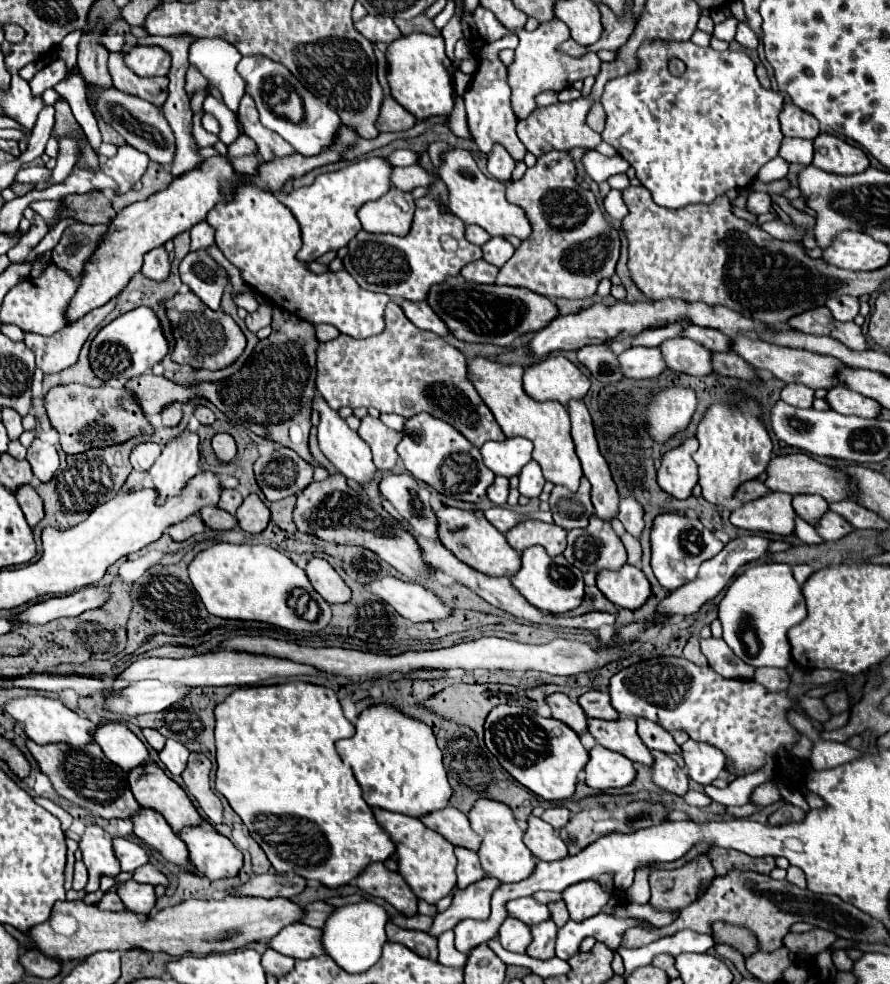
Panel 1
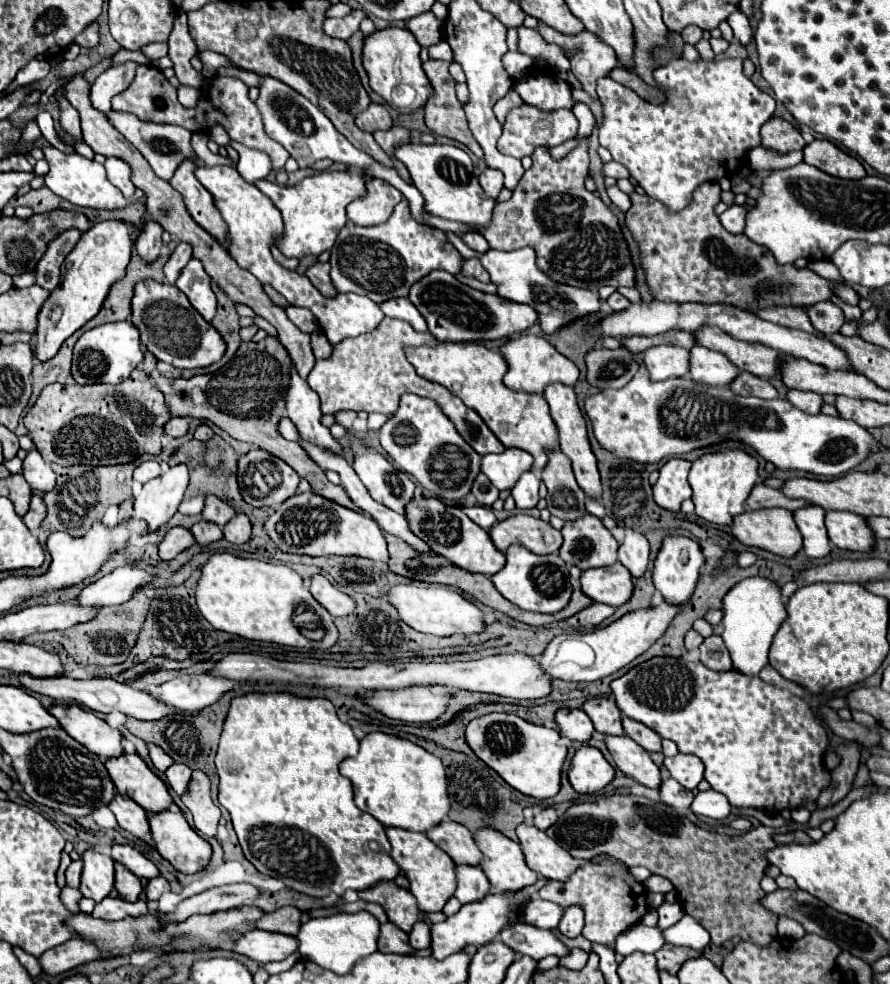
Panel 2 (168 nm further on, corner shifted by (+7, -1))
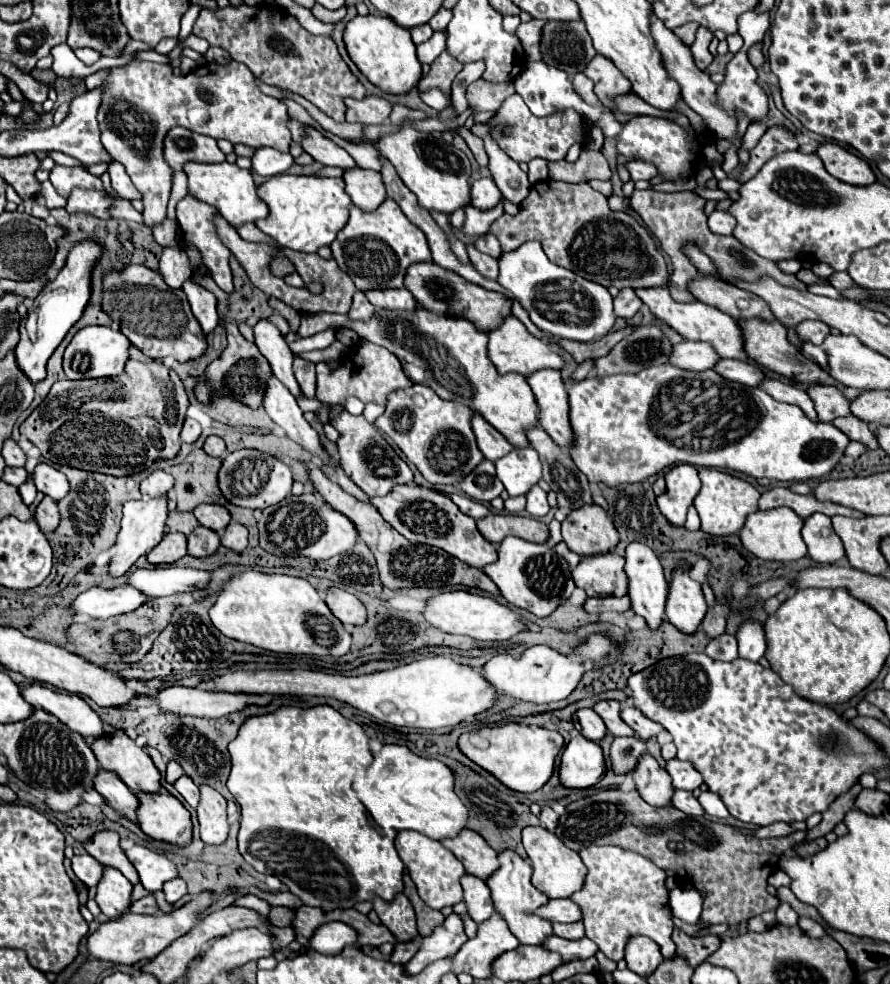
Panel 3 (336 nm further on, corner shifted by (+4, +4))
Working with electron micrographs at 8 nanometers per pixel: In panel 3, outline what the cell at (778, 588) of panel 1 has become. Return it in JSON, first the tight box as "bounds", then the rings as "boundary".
{"bounds":[737,617,767,661],"boundary":[[[747,617],[737,629],[739,657],[747,661],[759,661],[767,651],[767,637],[763,625],[755,617]]]}

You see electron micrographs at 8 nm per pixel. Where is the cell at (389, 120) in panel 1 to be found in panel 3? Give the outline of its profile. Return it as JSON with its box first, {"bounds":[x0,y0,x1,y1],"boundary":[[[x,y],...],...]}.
{"bounds":[345,95,391,125],"boundary":[[[369,95],[361,101],[345,99],[347,105],[347,121],[363,123],[363,125],[383,125],[389,119],[391,103],[383,97]]]}

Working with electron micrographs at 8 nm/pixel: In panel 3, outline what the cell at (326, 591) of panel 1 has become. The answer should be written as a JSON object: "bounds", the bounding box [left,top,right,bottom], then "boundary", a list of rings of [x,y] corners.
{"bounds":[323,587,365,625],"boundary":[[[329,587],[323,593],[323,599],[331,613],[345,625],[363,625],[365,623],[365,605],[349,591],[339,587]]]}

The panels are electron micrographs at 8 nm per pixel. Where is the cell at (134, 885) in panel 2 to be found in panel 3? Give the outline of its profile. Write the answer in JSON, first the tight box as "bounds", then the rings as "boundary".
{"bounds":[85,831,139,885],"boundary":[[[99,831],[85,843],[85,849],[99,863],[119,869],[133,885],[139,883],[139,875],[135,875],[135,867],[131,867],[131,861],[125,857],[123,849],[119,847],[119,835],[117,833]]]}

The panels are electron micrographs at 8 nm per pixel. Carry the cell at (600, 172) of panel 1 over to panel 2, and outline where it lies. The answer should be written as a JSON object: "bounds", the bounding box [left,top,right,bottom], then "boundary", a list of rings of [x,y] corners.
{"bounds":[604,162,630,178],"boundary":[[[608,162],[604,164],[604,176],[612,176],[612,178],[630,178],[630,172],[618,164],[618,162]]]}

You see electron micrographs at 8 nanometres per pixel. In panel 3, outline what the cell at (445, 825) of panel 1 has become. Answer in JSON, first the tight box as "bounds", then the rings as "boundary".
{"bounds":[441,827,499,879],"boundary":[[[467,827],[459,831],[457,837],[443,839],[441,843],[465,865],[471,875],[487,879],[499,867],[497,851],[491,849],[481,835],[475,835],[475,831]]]}

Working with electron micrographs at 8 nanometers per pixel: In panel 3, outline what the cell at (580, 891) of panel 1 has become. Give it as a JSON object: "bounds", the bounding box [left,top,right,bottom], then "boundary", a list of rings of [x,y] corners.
{"bounds":[553,923,585,939],"boundary":[[[553,923],[553,933],[565,939],[583,939],[585,937],[585,927],[583,923]]]}

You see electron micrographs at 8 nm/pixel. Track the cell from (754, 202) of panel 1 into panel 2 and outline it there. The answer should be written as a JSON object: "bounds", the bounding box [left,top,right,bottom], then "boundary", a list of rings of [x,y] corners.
{"bounds":[718,206,746,234],"boundary":[[[730,206],[718,218],[720,218],[720,224],[722,224],[724,230],[728,230],[730,234],[742,234],[742,230],[744,230],[744,216],[746,216],[746,208]]]}

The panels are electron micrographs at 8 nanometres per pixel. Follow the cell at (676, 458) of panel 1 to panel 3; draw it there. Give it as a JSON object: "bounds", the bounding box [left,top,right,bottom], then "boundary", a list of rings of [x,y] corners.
{"bounds":[657,463,701,525],"boundary":[[[679,463],[665,473],[667,491],[657,497],[661,513],[673,525],[683,525],[687,517],[687,507],[693,503],[695,495],[701,489],[697,469],[689,463]]]}

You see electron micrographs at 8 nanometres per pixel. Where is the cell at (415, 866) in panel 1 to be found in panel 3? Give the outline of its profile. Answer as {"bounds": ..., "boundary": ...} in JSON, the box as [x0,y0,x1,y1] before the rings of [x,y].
{"bounds":[395,831,465,909],"boundary":[[[399,831],[395,839],[397,853],[405,867],[409,869],[409,875],[413,883],[417,885],[419,897],[431,907],[431,909],[443,909],[447,905],[455,905],[463,899],[463,889],[459,883],[459,877],[465,873],[463,863],[449,851],[445,849],[439,841],[433,841],[425,835],[419,835],[415,831]]]}

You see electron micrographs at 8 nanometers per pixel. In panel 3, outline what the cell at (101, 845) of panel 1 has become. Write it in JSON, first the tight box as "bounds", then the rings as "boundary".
{"bounds":[95,865,133,919],"boundary":[[[103,865],[103,879],[97,883],[95,901],[109,919],[115,919],[131,905],[131,889],[133,885],[117,869]]]}

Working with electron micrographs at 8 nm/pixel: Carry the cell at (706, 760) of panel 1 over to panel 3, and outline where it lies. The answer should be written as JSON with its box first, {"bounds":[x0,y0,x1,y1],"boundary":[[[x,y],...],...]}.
{"bounds":[665,757,703,791],"boundary":[[[675,757],[675,759],[667,761],[665,769],[671,775],[675,789],[695,791],[703,783],[703,777],[699,775],[699,771],[695,771],[695,767],[693,767],[691,761],[681,761],[681,759]]]}

